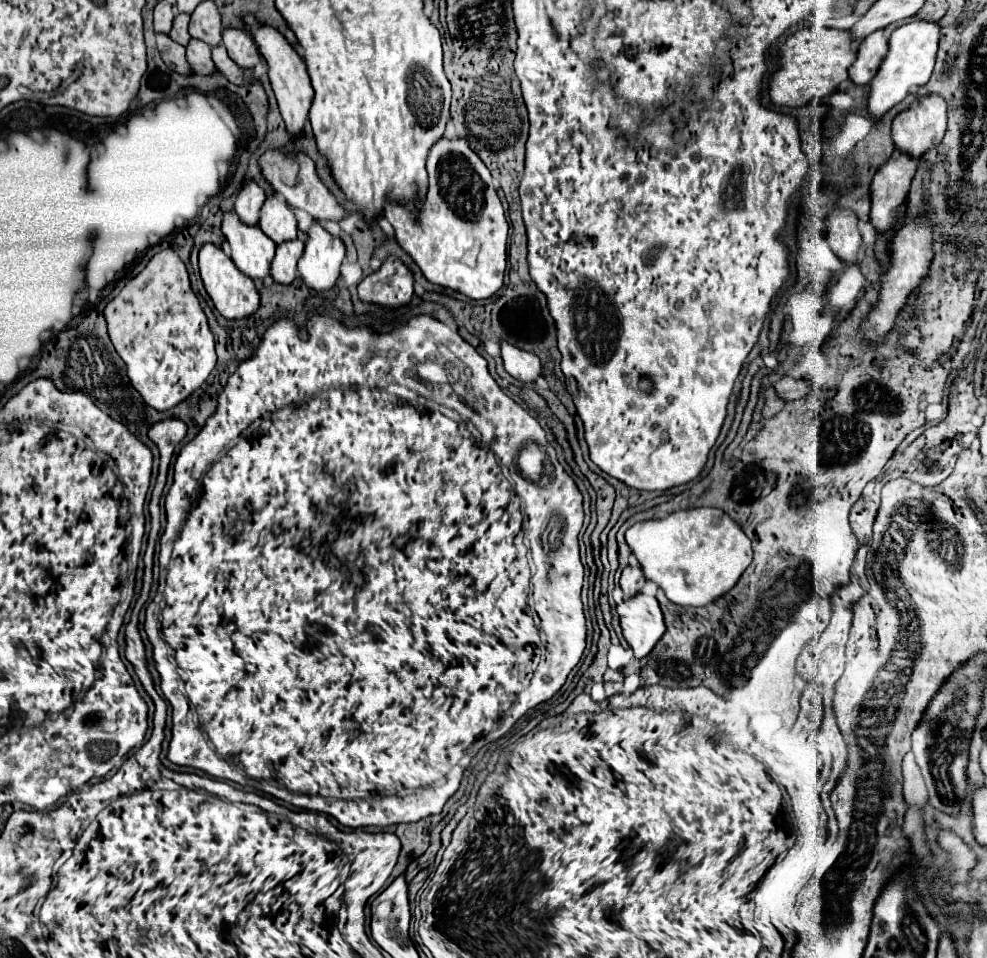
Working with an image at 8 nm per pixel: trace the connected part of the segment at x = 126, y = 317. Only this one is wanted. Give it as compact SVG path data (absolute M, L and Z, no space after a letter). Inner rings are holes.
M172 248L154 254L146 268L136 278L132 278L120 290L120 294L106 306L104 314L108 322L110 340L120 358L126 362L126 374L130 378L130 384L136 388L142 400L156 410L168 410L186 400L194 390L198 390L206 382L206 378L216 366L214 336L208 328L206 314L190 286L184 262Z

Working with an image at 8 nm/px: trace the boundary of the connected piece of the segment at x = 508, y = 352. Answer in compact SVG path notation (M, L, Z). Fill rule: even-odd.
M502 340L500 344L500 356L504 360L504 368L510 376L514 376L516 380L524 380L524 382L532 382L536 376L540 376L540 360L538 356L520 350L518 346L510 344L508 340Z

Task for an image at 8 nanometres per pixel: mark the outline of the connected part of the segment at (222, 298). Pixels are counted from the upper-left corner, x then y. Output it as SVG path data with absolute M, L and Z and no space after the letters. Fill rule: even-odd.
M204 244L202 246L202 250L200 250L200 276L202 276L204 288L210 294L216 310L224 318L228 318L228 320L246 318L258 310L260 296L258 296L254 282L236 268L232 258L226 256L220 246L216 246L216 244Z

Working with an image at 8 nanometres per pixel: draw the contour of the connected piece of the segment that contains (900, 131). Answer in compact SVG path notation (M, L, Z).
M938 94L918 100L918 106L908 106L892 122L892 138L900 152L912 158L924 156L932 146L942 142L946 132L946 102Z

